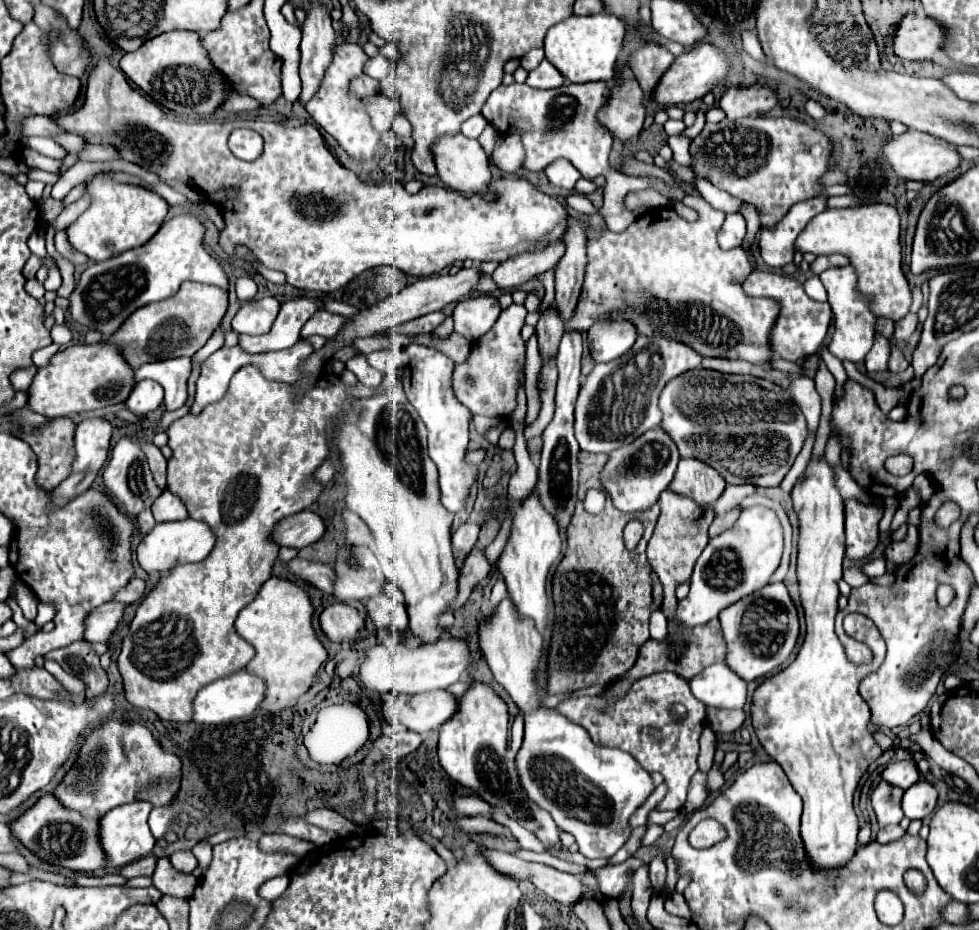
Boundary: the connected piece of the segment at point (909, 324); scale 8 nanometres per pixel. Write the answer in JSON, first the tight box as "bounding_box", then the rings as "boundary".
{"bounding_box":[894,314,918,340],"boundary":[[[907,314],[894,324],[894,336],[896,336],[898,340],[908,340],[908,338],[914,334],[917,325],[918,318],[916,318],[916,314]]]}

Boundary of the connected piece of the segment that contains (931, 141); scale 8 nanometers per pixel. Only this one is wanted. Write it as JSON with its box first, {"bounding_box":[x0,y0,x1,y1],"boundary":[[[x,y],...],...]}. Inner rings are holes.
{"bounding_box":[882,130,962,182],"boundary":[[[908,130],[908,132],[892,138],[890,142],[886,142],[882,148],[882,154],[884,154],[884,160],[888,162],[888,166],[892,170],[896,170],[898,178],[920,180],[920,182],[936,180],[938,176],[954,170],[962,160],[960,154],[956,152],[954,144],[948,144],[944,140],[938,142],[934,136],[924,134],[924,132],[916,132],[916,130]]]}

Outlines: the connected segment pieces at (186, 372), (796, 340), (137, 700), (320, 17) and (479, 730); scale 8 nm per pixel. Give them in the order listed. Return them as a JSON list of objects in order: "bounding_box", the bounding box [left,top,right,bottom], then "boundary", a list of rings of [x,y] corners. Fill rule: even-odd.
[{"bounding_box":[134,357,192,412],"boundary":[[[178,357],[162,362],[147,363],[140,366],[134,374],[134,384],[144,379],[151,379],[166,392],[164,406],[168,412],[178,410],[186,402],[186,380],[192,372],[190,358]]]},{"bounding_box":[744,272,830,362],"boundary":[[[752,272],[746,282],[744,282],[744,292],[748,296],[766,296],[766,298],[774,298],[780,302],[780,316],[778,322],[774,326],[770,334],[770,346],[776,352],[776,357],[796,362],[803,359],[804,356],[812,356],[816,354],[818,346],[821,346],[830,324],[830,304],[828,302],[816,302],[812,298],[806,296],[804,286],[790,278],[790,276],[782,276],[782,274],[770,274],[770,272]]]},{"bounding_box":[118,366,356,722],"boundary":[[[244,366],[240,368],[232,380],[230,380],[230,386],[228,386],[228,392],[226,396],[216,402],[216,404],[210,404],[204,408],[204,412],[192,416],[190,412],[186,416],[182,416],[180,420],[172,422],[172,426],[168,428],[168,446],[172,448],[172,458],[168,460],[168,488],[172,494],[180,496],[184,506],[188,508],[188,516],[194,518],[194,520],[204,520],[212,532],[216,534],[216,548],[202,560],[202,562],[196,562],[196,564],[176,564],[174,568],[170,568],[168,572],[164,572],[160,576],[160,580],[156,582],[156,586],[148,592],[148,596],[140,602],[138,610],[136,610],[136,616],[134,620],[130,622],[130,628],[128,628],[128,634],[124,636],[124,642],[122,642],[122,650],[120,650],[120,656],[118,656],[118,672],[122,676],[122,684],[124,684],[124,696],[126,700],[136,706],[136,708],[144,708],[144,710],[152,710],[160,720],[166,720],[166,722],[190,722],[192,720],[192,700],[196,698],[196,692],[200,688],[204,688],[206,684],[218,680],[218,678],[224,678],[226,674],[232,674],[240,668],[244,668],[248,664],[248,660],[252,660],[252,656],[256,654],[254,648],[242,640],[238,636],[238,632],[234,630],[234,620],[236,620],[236,614],[246,606],[250,604],[250,600],[258,594],[260,586],[272,576],[272,566],[274,562],[278,560],[278,552],[280,552],[280,546],[276,544],[276,540],[272,538],[274,536],[274,526],[278,524],[278,520],[286,518],[286,516],[292,516],[296,512],[302,512],[306,510],[308,506],[312,506],[320,492],[322,492],[322,484],[314,478],[314,472],[318,470],[318,466],[326,460],[326,456],[330,454],[330,436],[328,436],[328,426],[334,426],[336,424],[336,418],[338,414],[344,412],[346,408],[346,402],[352,400],[352,394],[350,394],[350,388],[356,386],[356,376],[352,372],[342,372],[340,374],[340,382],[338,384],[330,384],[328,388],[310,388],[306,392],[302,392],[302,396],[298,396],[294,392],[294,388],[290,384],[282,384],[282,382],[274,382],[274,380],[268,380],[264,378],[264,374],[256,368],[256,366]]]},{"bounding_box":[300,4,336,104],"boundary":[[[316,4],[304,22],[302,28],[302,48],[300,48],[300,78],[302,78],[302,94],[300,102],[306,104],[312,94],[318,92],[324,72],[328,70],[334,48],[336,48],[336,30],[332,28],[332,20],[328,10],[322,4]]]},{"bounding_box":[438,682,564,854],"boundary":[[[472,682],[470,690],[460,698],[454,718],[440,726],[438,758],[454,782],[476,792],[478,798],[486,800],[494,810],[504,810],[512,820],[536,834],[550,854],[556,854],[564,848],[560,842],[560,830],[552,816],[534,804],[534,800],[528,800],[528,796],[524,796],[524,788],[520,788],[516,754],[512,754],[508,748],[508,708],[490,686]]]}]

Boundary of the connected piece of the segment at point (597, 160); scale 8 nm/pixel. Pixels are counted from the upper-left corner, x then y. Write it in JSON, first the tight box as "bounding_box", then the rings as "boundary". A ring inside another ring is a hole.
{"bounding_box":[482,82,654,232],"boundary":[[[584,82],[584,84],[564,84],[554,90],[536,90],[528,84],[510,84],[498,86],[490,98],[486,100],[482,114],[498,132],[506,132],[514,128],[522,136],[522,144],[526,148],[524,168],[538,172],[544,170],[558,158],[570,160],[584,178],[596,178],[602,174],[606,178],[604,188],[604,206],[595,209],[591,201],[584,195],[572,193],[567,204],[581,214],[600,214],[608,226],[608,230],[620,232],[630,222],[636,220],[636,212],[628,212],[624,208],[624,196],[634,190],[654,188],[652,178],[630,178],[622,172],[614,170],[608,164],[608,154],[612,150],[612,134],[600,124],[598,114],[610,100],[610,82]]]}

